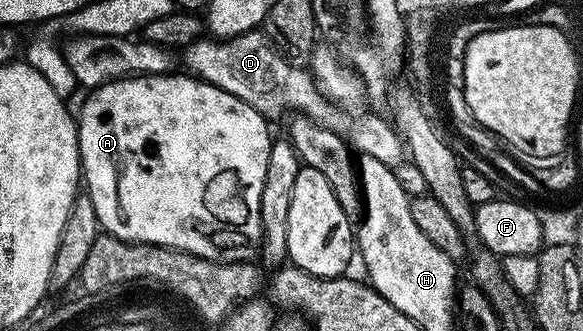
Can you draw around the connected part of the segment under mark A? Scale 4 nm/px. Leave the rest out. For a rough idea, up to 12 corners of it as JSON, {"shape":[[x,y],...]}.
{"shape":[[187,73],[95,87],[115,238],[252,262],[269,119]]}

